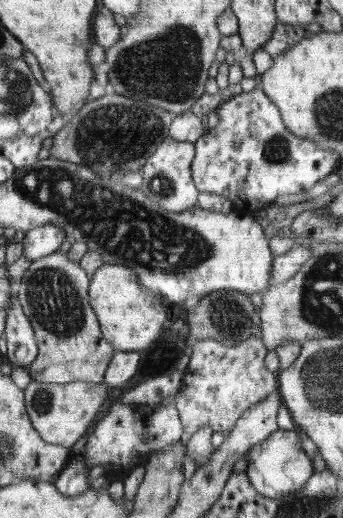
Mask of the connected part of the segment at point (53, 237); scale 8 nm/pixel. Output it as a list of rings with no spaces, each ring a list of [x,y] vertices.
[[[48,224],[27,231],[22,243],[24,244],[23,255],[36,261],[44,256],[57,253],[65,239],[64,230],[56,224]]]

